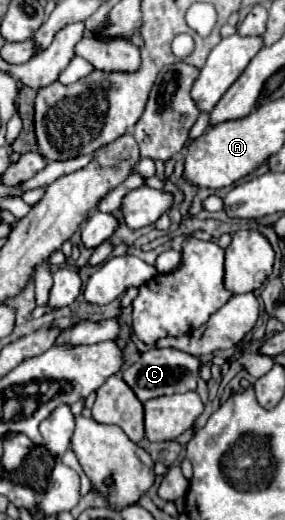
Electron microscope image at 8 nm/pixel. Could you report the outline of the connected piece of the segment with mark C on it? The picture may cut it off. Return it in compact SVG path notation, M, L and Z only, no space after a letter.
M152 347L146 353L142 353L140 359L136 363L132 363L122 373L122 379L136 393L136 397L144 403L144 401L148 401L152 397L160 397L160 395L194 391L198 375L200 375L200 361L194 355L188 355L184 351L176 351L176 349L156 349L156 347Z

